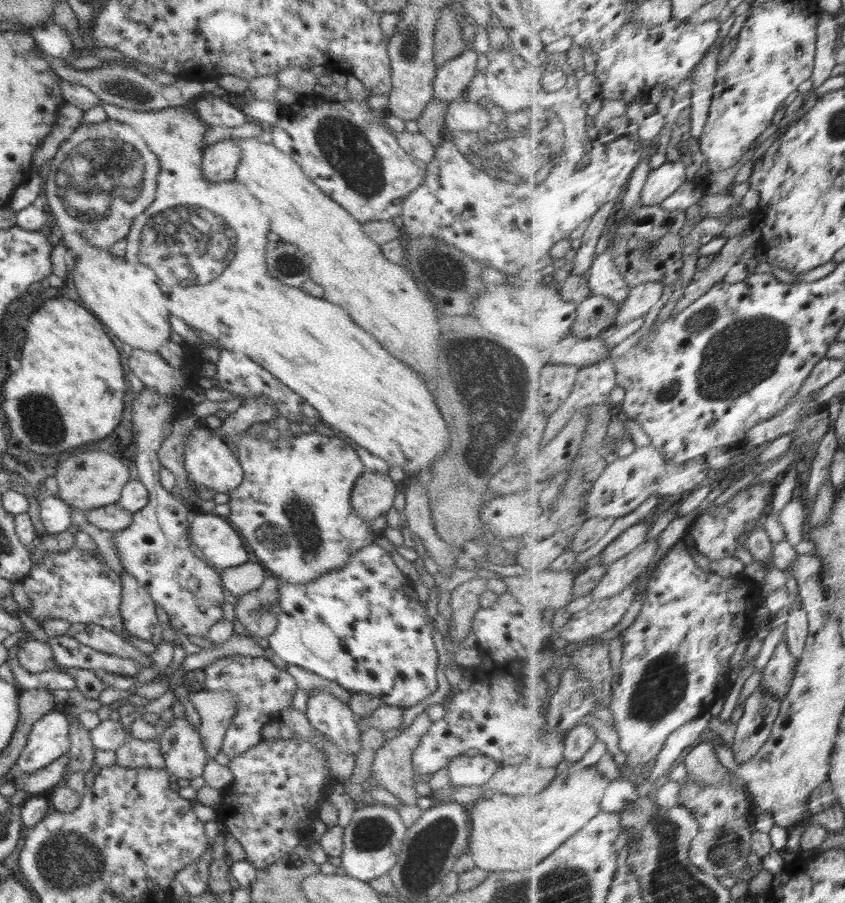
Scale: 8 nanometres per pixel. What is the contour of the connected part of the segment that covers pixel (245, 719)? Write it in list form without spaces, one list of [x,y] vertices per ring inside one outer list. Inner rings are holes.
[[[238,654],[224,656],[203,669],[206,675],[206,691],[230,691],[237,698],[238,710],[223,738],[222,754],[230,758],[251,749],[263,740],[265,725],[279,721],[278,714],[293,701],[298,682],[288,670],[280,670],[264,658],[251,658]]]

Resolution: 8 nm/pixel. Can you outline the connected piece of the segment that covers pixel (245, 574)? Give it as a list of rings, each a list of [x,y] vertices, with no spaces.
[[[252,559],[244,564],[223,569],[221,579],[223,586],[239,599],[252,590],[258,590],[268,574],[267,570]]]

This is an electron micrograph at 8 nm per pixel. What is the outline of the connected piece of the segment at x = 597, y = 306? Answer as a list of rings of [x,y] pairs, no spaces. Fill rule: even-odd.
[[[593,294],[579,306],[579,315],[572,333],[580,338],[599,338],[605,331],[616,326],[620,311],[613,298]]]

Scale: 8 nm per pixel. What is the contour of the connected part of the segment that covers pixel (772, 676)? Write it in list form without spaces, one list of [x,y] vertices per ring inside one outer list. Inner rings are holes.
[[[786,635],[777,646],[775,655],[764,669],[761,686],[769,688],[778,698],[785,699],[791,691],[795,679],[797,659],[790,652]]]

